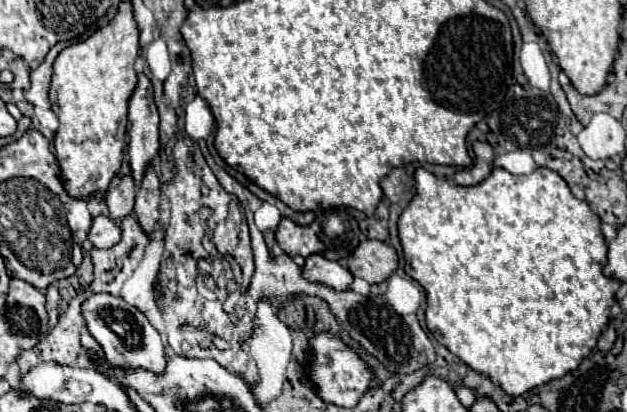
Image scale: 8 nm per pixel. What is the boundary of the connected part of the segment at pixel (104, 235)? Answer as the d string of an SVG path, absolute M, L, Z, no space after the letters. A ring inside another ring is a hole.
M99 215L93 219L93 227L89 231L89 241L95 247L107 249L107 247L115 245L119 239L121 239L121 229L109 215Z

